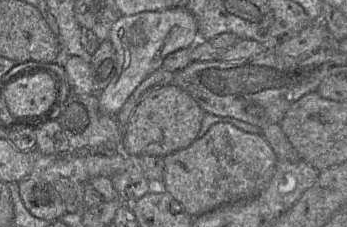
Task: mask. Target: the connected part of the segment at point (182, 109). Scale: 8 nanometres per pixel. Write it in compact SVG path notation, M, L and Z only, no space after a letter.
M169 84L147 95L135 108L125 128L120 150L128 157L151 155L165 157L187 148L196 139L204 111L181 88Z

